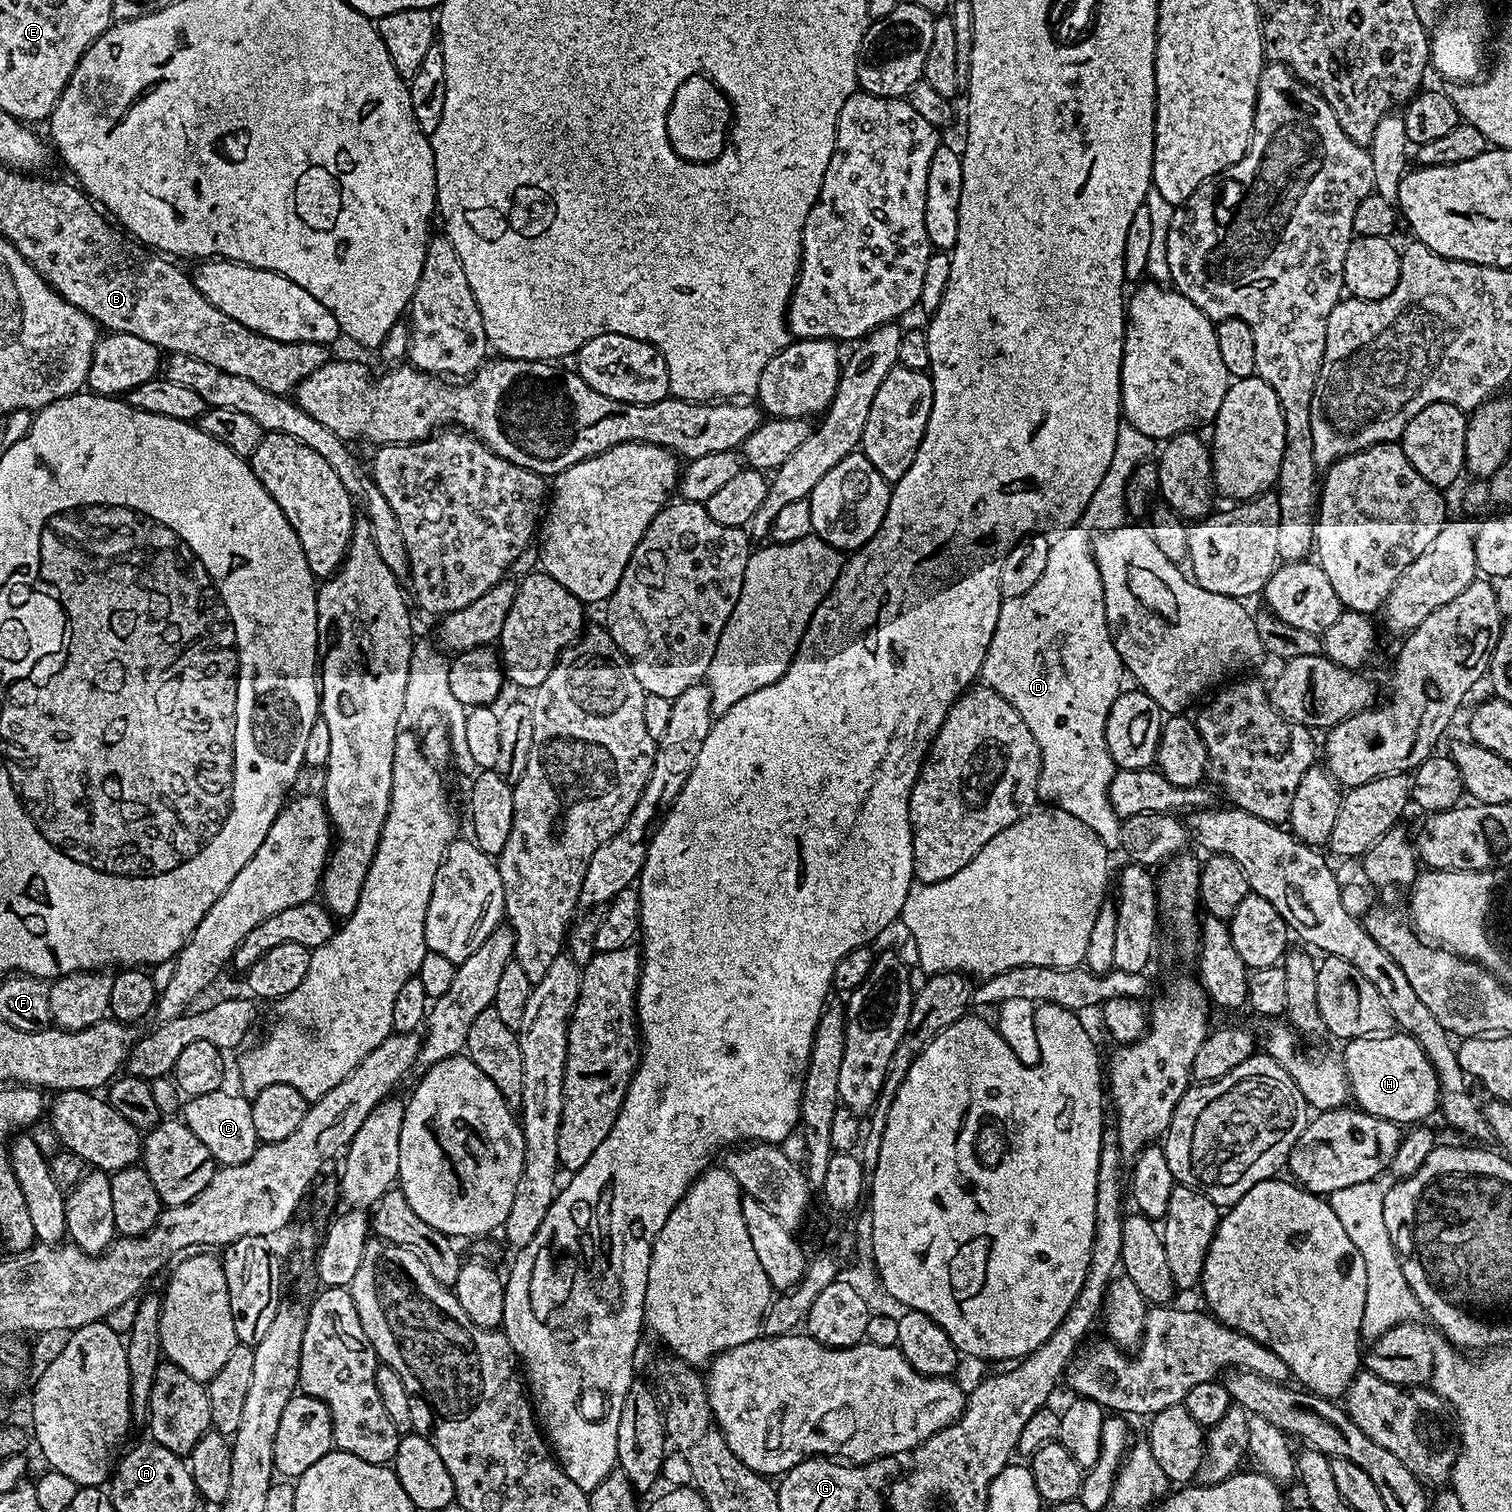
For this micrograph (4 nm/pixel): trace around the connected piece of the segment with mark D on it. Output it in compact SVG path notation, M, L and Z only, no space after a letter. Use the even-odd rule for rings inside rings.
M1053 559L1045 568L1038 578L1032 589L1026 590L1026 594L1018 598L1010 598L1003 601L998 614L998 626L994 626L994 638L990 638L990 646L986 650L986 658L980 667L979 679L989 688L993 688L1018 714L1022 714L1022 722L1030 726L1030 734L1034 734L1034 742L1038 742L1040 747L1040 777L1036 787L1037 797L1045 805L1061 808L1066 814L1072 814L1072 808L1080 808L1080 800L1064 800L1064 796L1088 796L1088 792L1100 792L1108 794L1108 787L1112 781L1112 775L1118 771L1115 764L1110 758L1110 750L1106 750L1106 718L1110 714L1110 706L1114 706L1114 698L1118 698L1122 691L1120 683L1126 680L1126 669L1124 663L1120 660L1118 650L1112 641L1112 635L1106 622L1106 606L1104 605L1104 591L1102 590L1102 578L1098 574L1098 566L1092 562L1087 565L1081 574L1079 567L1075 563L1067 564L1064 560ZM1059 764L1072 764L1069 768L1060 769Z

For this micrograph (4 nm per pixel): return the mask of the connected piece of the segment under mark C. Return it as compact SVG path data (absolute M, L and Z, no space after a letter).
M223 1088L189 1097L180 1111L181 1121L214 1157L219 1165L240 1165L246 1162L259 1148L257 1130L254 1127L254 1116L251 1101L241 1093L232 1094Z

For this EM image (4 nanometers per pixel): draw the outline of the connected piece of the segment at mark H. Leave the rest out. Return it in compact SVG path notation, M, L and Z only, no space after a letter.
M1396 1030L1391 1034L1354 1037L1343 1047L1350 1096L1360 1111L1401 1126L1419 1125L1437 1111L1440 1087L1436 1071L1413 1036Z

